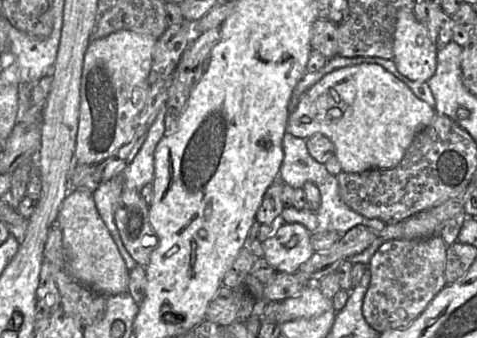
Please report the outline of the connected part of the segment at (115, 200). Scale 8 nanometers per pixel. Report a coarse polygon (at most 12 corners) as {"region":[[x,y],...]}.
{"region":[[119,174],[92,196],[127,269],[138,263],[126,250],[114,219],[123,189]]}

